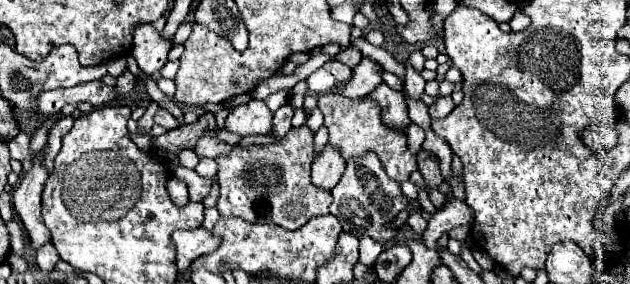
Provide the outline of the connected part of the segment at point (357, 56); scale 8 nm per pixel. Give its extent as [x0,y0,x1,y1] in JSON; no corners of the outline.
[335,47,363,67]

